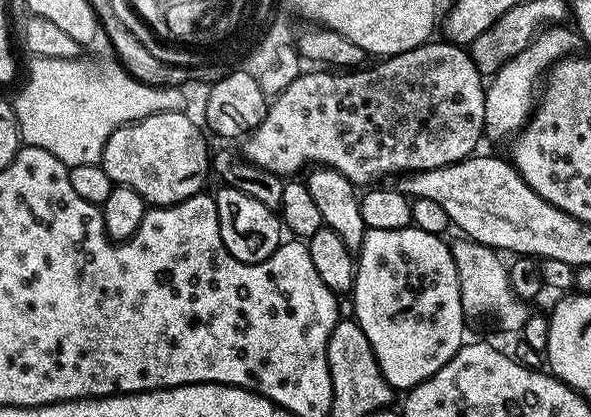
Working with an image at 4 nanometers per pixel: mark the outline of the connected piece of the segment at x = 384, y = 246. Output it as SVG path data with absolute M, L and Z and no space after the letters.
M414 227L398 229L397 231L368 229L363 240L363 246L357 250L355 287L349 294L349 300L355 304L353 320L359 324L361 331L365 331L365 339L369 339L369 343L373 347L373 355L377 359L377 367L381 367L381 375L385 375L385 379L390 383L392 390L395 391L399 391L399 389L400 391L406 391L417 387L425 379L429 379L429 375L441 371L441 367L445 367L445 363L449 363L449 359L453 359L456 351L465 344L465 337L463 337L465 316L462 311L461 287L458 286L458 271L454 265L451 246L447 241L443 242L443 240L444 238L440 234L421 231Z

